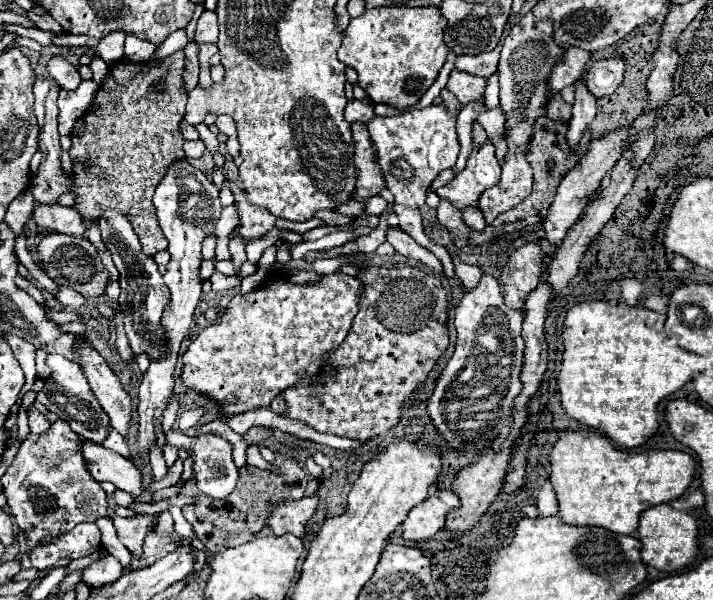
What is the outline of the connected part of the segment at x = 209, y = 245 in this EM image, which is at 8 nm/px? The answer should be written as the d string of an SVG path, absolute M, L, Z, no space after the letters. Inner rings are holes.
M206 234L204 244L202 244L202 258L204 260L214 258L214 248L216 248L216 234Z

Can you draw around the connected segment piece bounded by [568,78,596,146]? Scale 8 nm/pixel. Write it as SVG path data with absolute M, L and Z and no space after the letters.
M578 80L576 84L576 98L572 104L572 120L568 124L568 144L576 146L584 128L596 116L596 98L586 90L586 80Z

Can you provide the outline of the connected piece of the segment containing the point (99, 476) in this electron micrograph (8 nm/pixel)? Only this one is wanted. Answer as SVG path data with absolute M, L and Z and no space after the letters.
M82 440L82 444L86 468L90 468L90 474L96 482L108 480L132 496L142 494L142 474L128 458L104 448L102 444L86 444L86 440Z

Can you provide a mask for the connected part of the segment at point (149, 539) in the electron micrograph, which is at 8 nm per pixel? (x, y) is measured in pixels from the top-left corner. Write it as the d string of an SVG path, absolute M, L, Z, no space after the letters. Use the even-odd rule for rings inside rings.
M152 532L144 540L144 552L142 552L142 556L132 556L130 570L146 568L146 566L158 562L162 556L174 552L176 550L176 544L180 540L182 540L182 536L178 536L178 534L174 534L174 536L160 536L156 532Z

